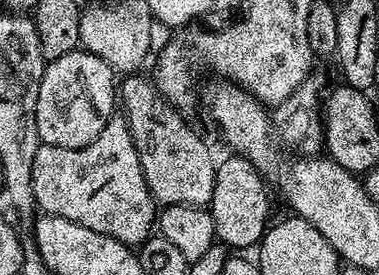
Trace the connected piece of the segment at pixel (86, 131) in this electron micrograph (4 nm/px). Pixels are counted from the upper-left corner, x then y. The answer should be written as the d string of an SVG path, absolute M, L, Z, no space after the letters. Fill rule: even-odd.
M79 48L47 61L46 71L40 80L40 96L36 100L36 128L39 143L43 146L69 150L79 150L92 144L92 140L96 140L96 136L104 132L104 124L108 124L108 120L115 117L114 102L116 106L116 71L100 56Z

